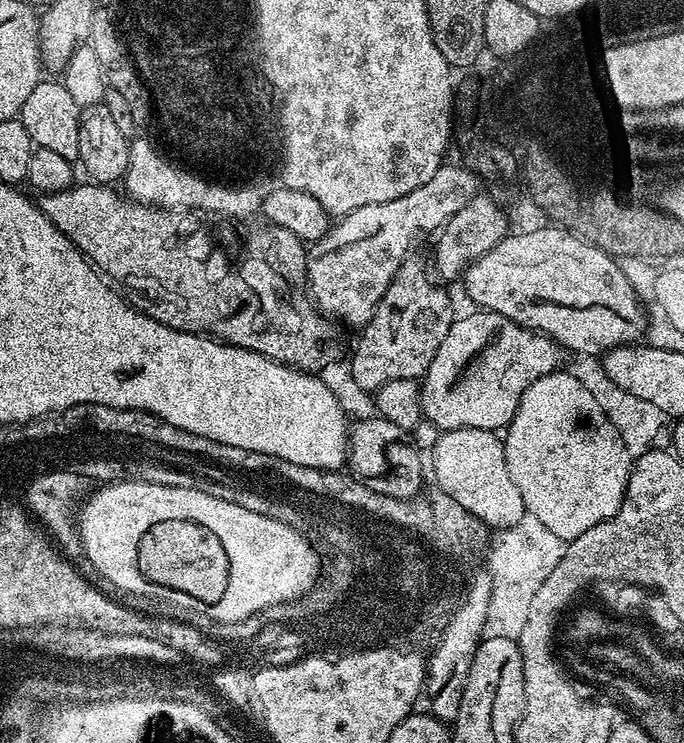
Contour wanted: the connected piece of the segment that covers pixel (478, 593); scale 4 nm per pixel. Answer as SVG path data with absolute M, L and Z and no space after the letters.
M473 571L470 578L472 581L469 582L468 589L465 592L463 589L462 592L464 601L457 606L452 617L447 617L439 633L440 641L437 642L432 657L429 655L426 660L426 696L429 696L427 711L445 722L455 720L458 706L462 706L462 690L470 674L470 662L474 662L476 647L480 645L481 638L478 634L491 594L490 574L487 571Z

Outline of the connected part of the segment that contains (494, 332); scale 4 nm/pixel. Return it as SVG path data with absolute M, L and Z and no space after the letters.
M472 310L469 316L453 319L450 330L438 346L436 363L422 377L420 389L420 411L425 421L429 420L441 433L453 432L459 428L473 428L496 432L507 429L508 423L518 410L518 402L522 402L522 394L538 378L557 371L556 352L558 345L550 336L540 332L531 332L529 328L510 322L497 312Z

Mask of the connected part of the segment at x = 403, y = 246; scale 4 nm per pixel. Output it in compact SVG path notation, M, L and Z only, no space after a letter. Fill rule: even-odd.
M451 162L440 166L430 181L423 183L402 198L390 202L378 202L359 207L341 217L320 239L313 241L308 248L307 274L309 293L318 309L325 315L350 326L362 328L368 324L377 308L378 302L385 296L394 274L400 269L403 260L413 251L412 246L421 238L422 233L439 231L449 219L481 193L481 177L462 164L454 166Z

